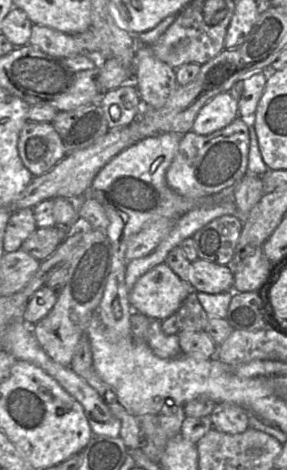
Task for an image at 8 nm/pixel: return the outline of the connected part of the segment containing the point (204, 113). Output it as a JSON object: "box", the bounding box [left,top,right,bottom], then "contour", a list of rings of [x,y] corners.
{"box":[192,93,238,135],"contour":[[[229,93],[213,97],[197,114],[192,132],[209,135],[230,125],[238,117],[238,103]]]}

